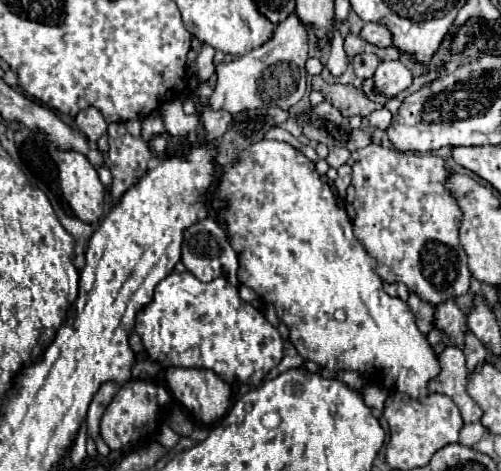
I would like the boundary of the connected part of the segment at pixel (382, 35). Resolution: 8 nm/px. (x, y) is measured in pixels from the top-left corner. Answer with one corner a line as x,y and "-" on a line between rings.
371,22
365,24
365,26
361,28
359,36
361,36
363,40
367,40
369,44
379,46
379,48
391,46
391,32
389,32
389,28
385,28
385,26
381,26
381,24
371,24

